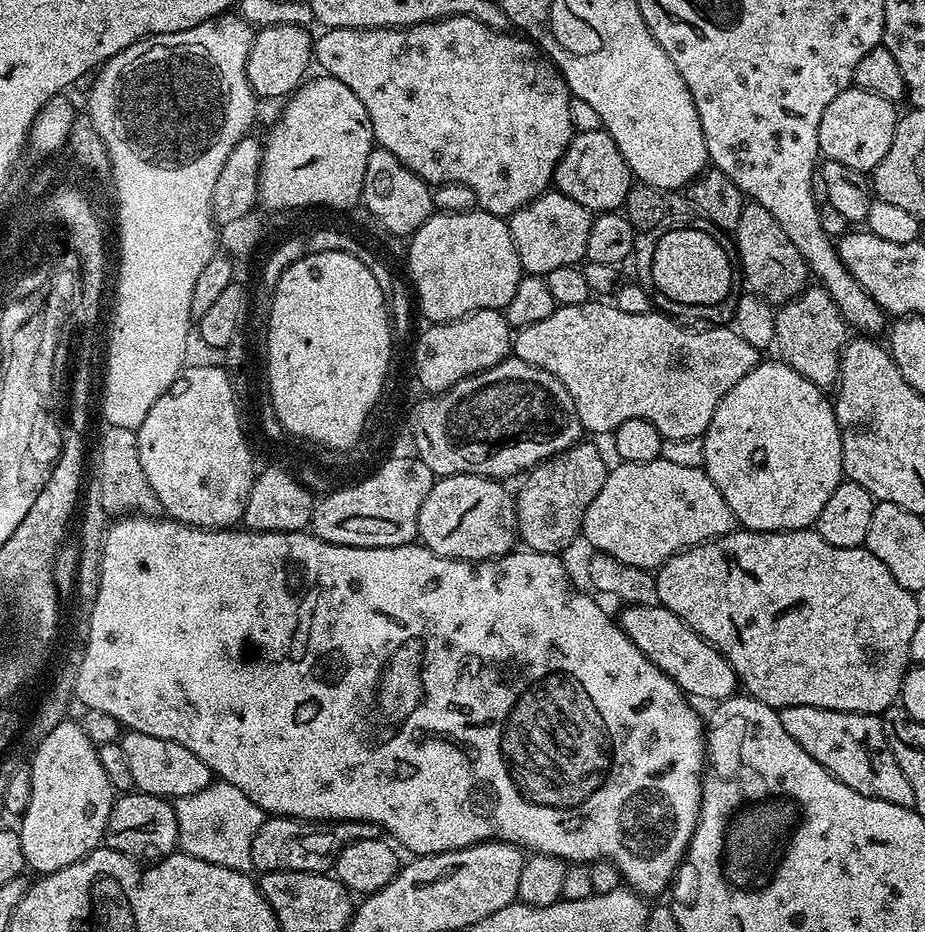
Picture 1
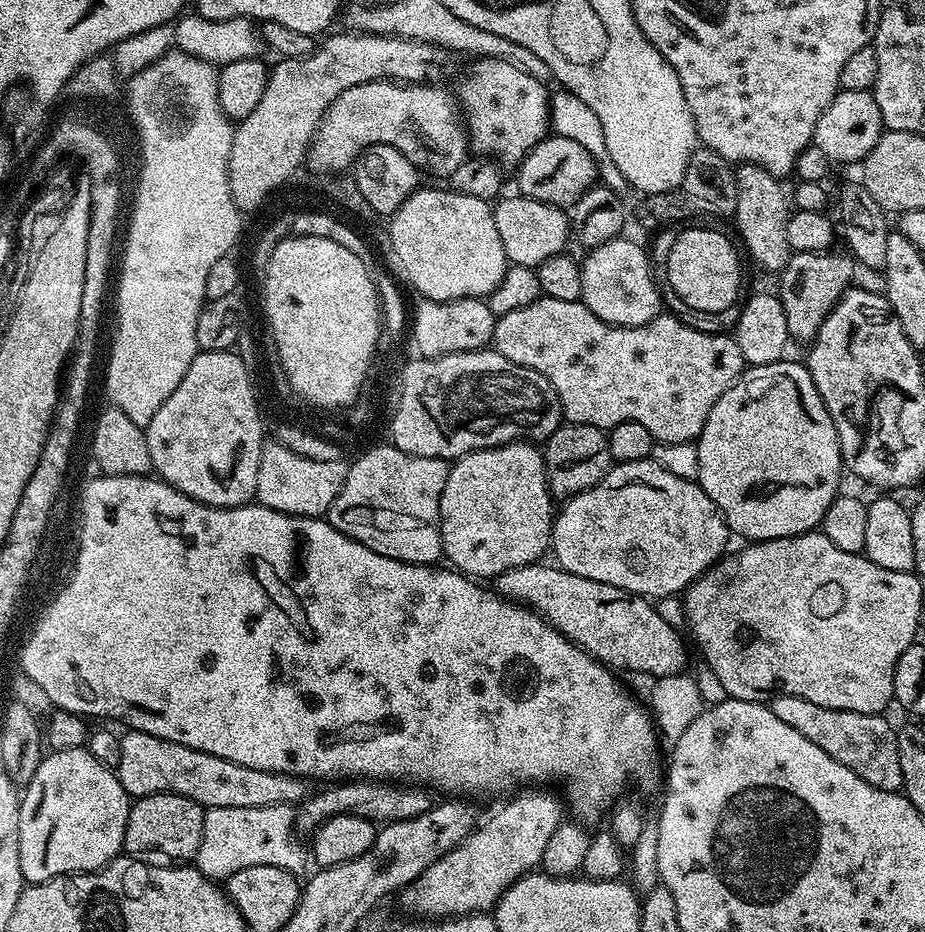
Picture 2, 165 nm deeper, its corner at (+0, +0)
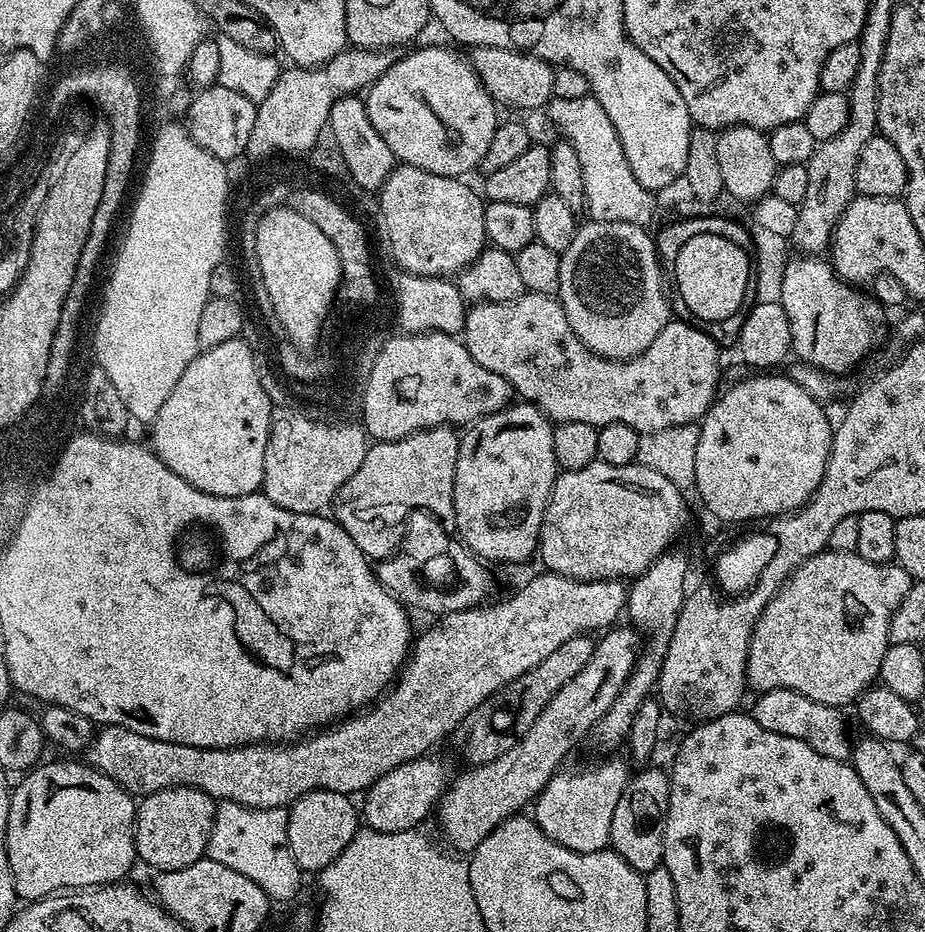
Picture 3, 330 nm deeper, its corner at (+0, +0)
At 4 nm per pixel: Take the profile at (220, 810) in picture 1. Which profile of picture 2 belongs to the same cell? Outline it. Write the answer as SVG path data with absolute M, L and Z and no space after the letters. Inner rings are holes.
M275 804L261 808L210 808L205 811L202 822L202 842L196 851L194 867L203 876L217 882L226 882L238 870L246 866L278 866L293 874L304 868L306 850L296 841L298 837L296 818L298 812L293 805Z

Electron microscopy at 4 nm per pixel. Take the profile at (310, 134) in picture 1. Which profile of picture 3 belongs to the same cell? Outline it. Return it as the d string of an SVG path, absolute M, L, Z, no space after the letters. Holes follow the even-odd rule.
M420 48L409 56L401 55L386 74L379 76L367 89L363 102L374 130L382 134L386 146L390 146L400 164L409 164L439 176L467 177L467 172L475 169L486 154L498 123L498 105L485 90L479 74L465 57L463 60L448 48Z

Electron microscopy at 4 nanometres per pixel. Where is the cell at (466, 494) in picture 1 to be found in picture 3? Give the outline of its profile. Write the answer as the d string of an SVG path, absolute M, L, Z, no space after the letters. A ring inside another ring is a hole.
M512 402L501 412L483 416L460 436L458 462L454 470L455 535L460 536L468 552L484 562L497 560L500 564L516 564L537 555L540 527L544 511L558 475L554 458L553 421L549 420L535 404Z

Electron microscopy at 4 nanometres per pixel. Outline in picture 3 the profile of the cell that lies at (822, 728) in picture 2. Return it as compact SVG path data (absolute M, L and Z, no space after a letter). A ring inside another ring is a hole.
M785 688L761 692L755 698L756 705L750 708L750 714L756 719L758 726L766 726L766 730L774 730L774 734L786 734L786 738L798 738L823 756L842 761L849 759L850 739L848 740L848 728L844 725L843 711L840 708L814 702Z

